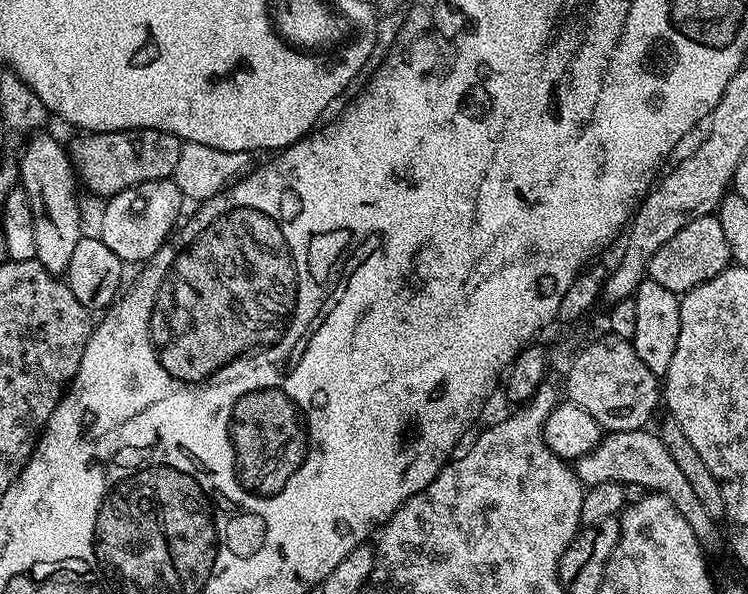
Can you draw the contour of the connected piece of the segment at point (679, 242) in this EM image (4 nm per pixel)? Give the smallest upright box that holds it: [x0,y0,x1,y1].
[647,215,731,294]

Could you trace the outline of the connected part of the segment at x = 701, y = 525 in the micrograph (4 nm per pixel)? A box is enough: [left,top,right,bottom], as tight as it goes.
[575,428,722,550]

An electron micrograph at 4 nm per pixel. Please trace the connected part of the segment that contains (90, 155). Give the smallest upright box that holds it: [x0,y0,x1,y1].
[70,128,181,198]

